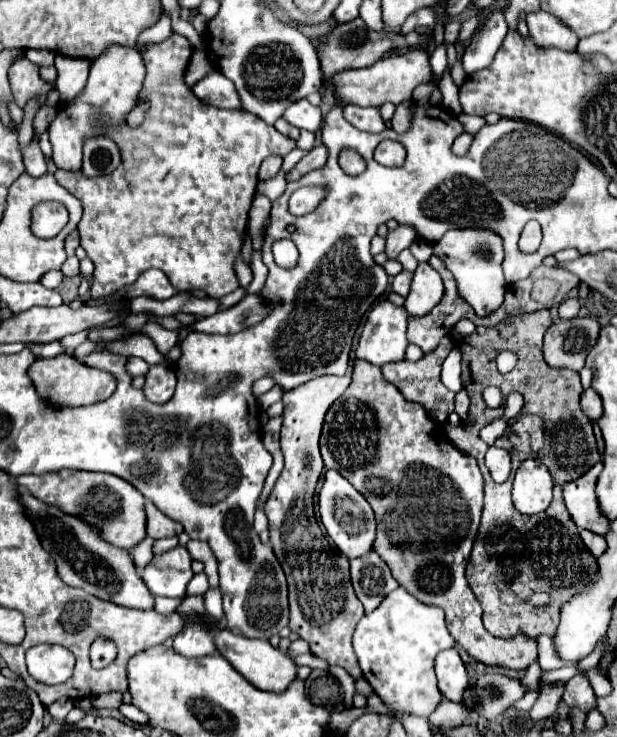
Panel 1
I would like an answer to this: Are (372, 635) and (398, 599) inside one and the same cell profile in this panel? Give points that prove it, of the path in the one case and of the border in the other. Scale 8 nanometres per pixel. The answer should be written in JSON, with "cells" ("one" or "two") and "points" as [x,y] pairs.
{"cells":"one","points":[[393,639]]}

